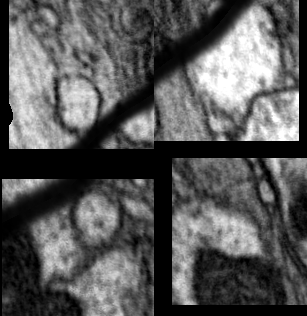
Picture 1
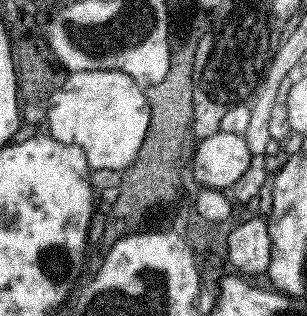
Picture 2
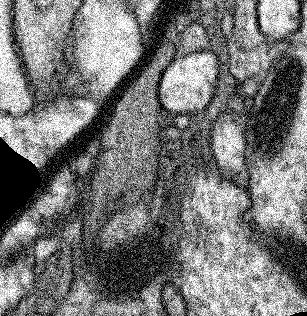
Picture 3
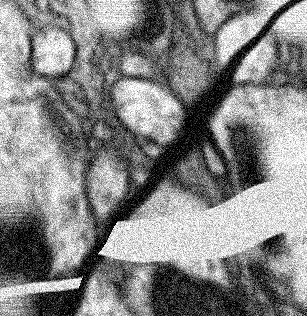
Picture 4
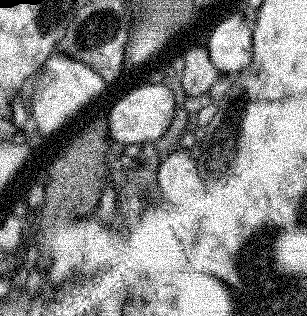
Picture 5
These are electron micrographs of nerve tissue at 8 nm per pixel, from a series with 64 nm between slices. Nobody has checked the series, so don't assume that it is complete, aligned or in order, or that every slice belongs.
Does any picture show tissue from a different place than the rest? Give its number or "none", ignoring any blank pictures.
none

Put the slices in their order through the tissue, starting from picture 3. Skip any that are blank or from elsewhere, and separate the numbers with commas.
3, 5, 4, 1, 2

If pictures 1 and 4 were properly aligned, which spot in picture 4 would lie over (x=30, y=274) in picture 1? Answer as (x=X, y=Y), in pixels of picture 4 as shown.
(x=42, y=263)

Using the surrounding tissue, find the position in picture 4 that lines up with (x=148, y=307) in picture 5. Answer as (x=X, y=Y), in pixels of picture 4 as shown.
(x=110, y=288)

